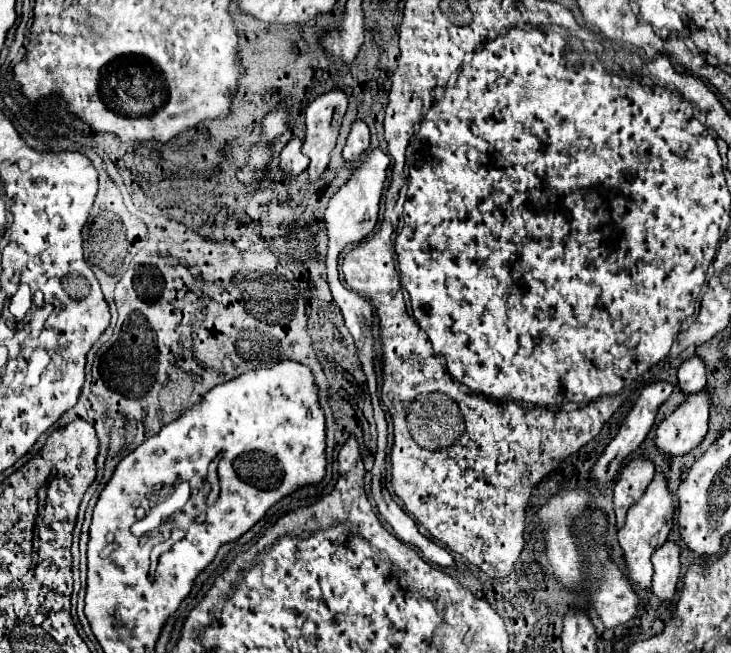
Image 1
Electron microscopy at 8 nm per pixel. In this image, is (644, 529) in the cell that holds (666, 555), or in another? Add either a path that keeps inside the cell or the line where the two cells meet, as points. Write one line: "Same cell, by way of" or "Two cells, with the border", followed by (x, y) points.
Two cells, with the border (650, 589), (654, 574), (651, 558), (655, 550), (658, 550), (668, 541)

